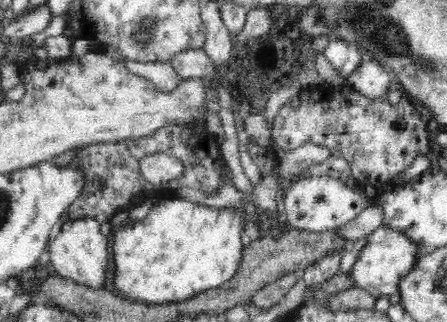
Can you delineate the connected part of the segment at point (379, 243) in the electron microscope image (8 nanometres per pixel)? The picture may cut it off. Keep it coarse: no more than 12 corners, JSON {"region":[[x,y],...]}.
{"region":[[383,225],[352,267],[354,287],[396,293],[427,250]]}

